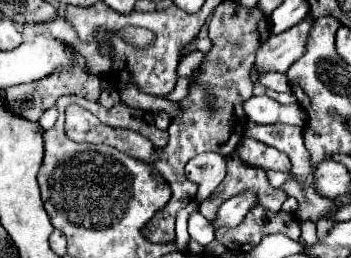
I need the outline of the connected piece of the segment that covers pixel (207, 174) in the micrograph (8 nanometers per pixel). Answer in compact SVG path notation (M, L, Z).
M202 153L188 161L186 177L198 185L196 201L202 203L222 183L226 175L226 159L218 153Z

